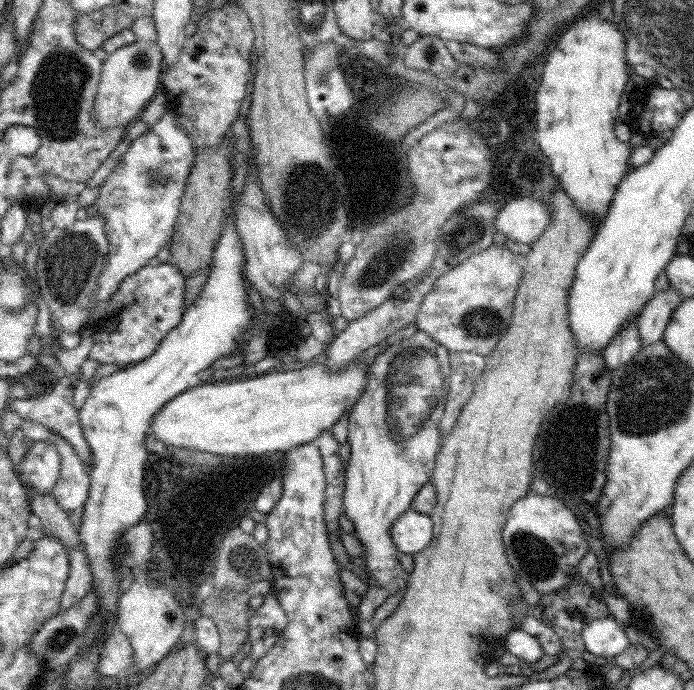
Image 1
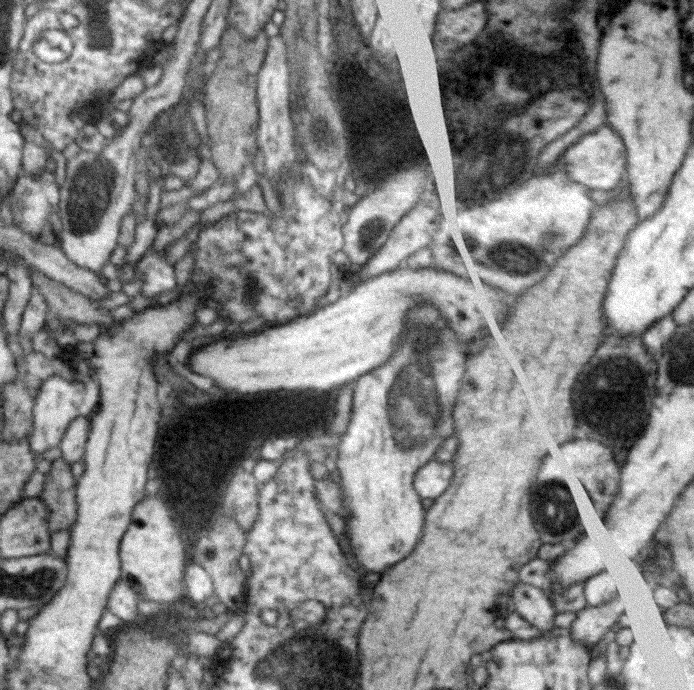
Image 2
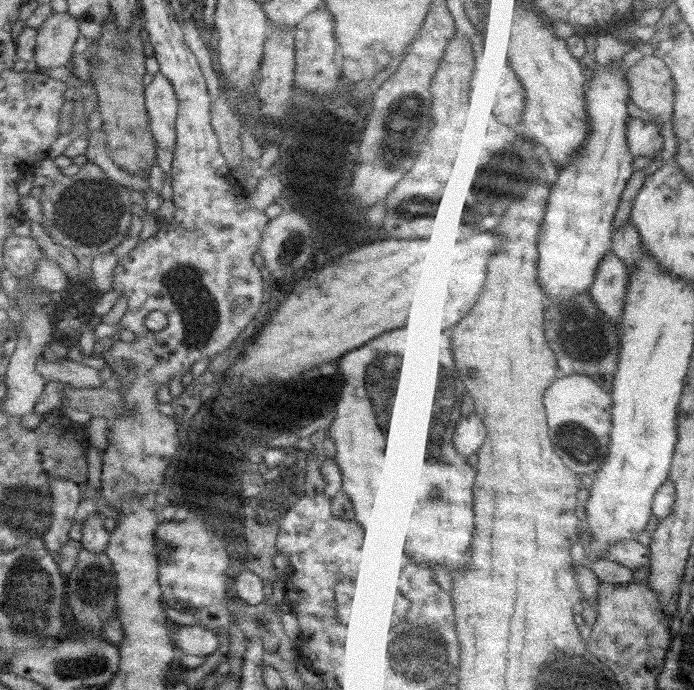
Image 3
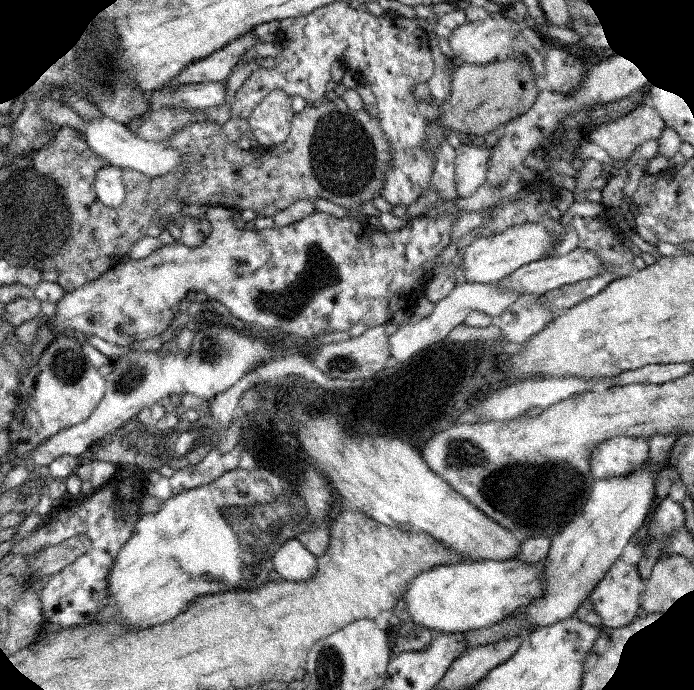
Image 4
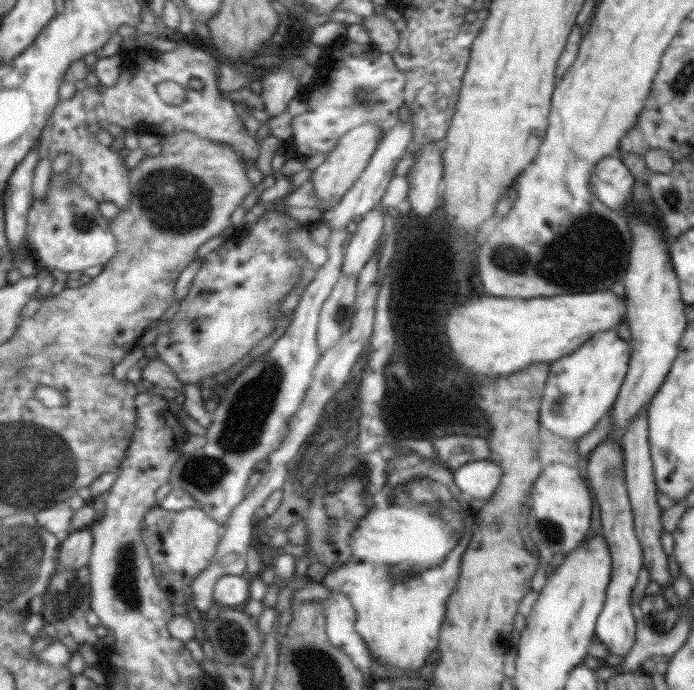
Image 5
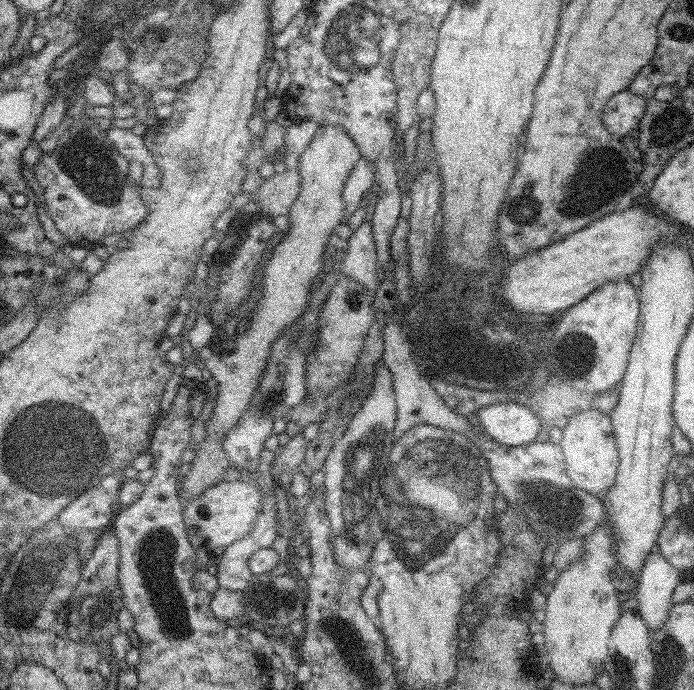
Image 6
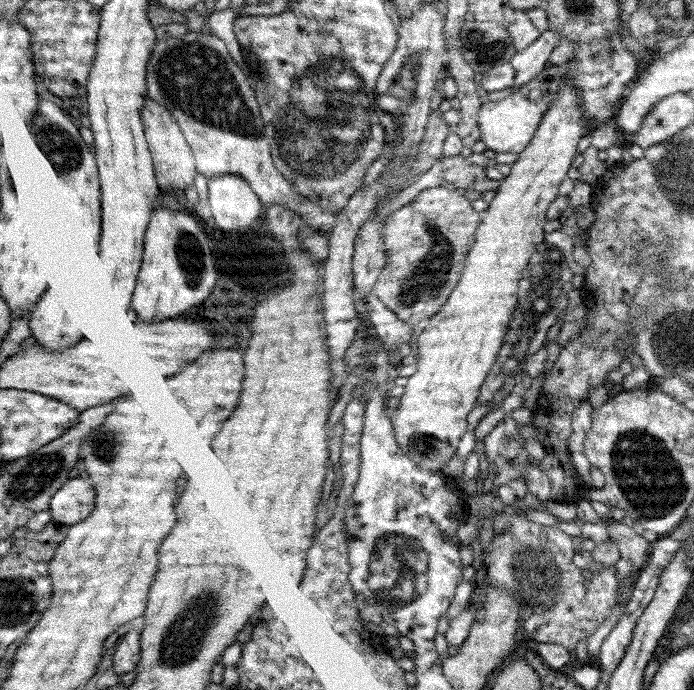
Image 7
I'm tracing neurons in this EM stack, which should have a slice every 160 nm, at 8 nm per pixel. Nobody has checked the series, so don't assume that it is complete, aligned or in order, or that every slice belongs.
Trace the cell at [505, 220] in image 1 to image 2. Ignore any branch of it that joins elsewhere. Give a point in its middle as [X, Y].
[597, 162]

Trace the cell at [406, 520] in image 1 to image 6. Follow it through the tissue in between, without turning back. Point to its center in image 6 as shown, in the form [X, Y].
[508, 425]

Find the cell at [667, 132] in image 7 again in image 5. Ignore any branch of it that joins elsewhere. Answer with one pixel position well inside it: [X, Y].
[58, 521]

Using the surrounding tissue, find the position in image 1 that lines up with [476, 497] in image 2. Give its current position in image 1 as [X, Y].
[455, 545]

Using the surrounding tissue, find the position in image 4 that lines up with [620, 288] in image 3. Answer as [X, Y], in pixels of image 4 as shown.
[480, 650]

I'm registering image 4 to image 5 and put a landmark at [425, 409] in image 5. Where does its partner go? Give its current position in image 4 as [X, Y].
[305, 476]

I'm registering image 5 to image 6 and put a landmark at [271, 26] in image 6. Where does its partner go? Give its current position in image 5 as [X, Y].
[276, 81]

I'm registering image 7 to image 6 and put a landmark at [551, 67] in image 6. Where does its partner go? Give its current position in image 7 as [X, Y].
[157, 547]

